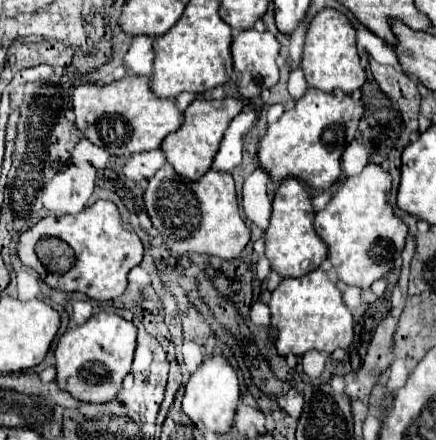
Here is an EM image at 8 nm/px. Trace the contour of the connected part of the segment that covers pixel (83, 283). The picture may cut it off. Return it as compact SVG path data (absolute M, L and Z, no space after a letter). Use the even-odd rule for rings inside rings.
M97 200L93 206L81 210L75 216L45 216L33 228L25 230L17 244L19 258L27 258L35 254L35 244L43 236L55 236L67 242L75 252L75 262L69 268L69 278L43 278L51 288L63 292L81 292L93 300L113 300L121 296L127 288L127 274L133 266L137 266L143 258L143 244L133 234L119 216L119 210L113 202ZM49 230L49 232L47 232Z

